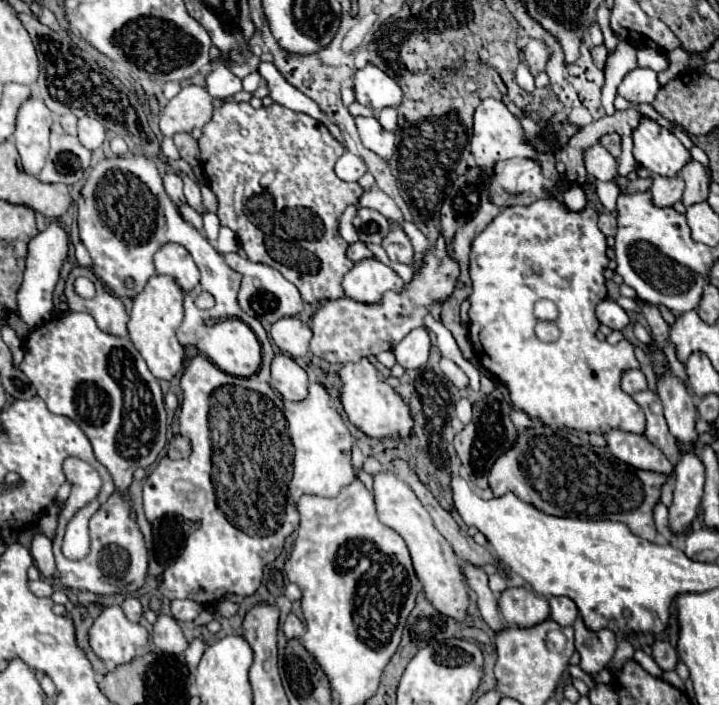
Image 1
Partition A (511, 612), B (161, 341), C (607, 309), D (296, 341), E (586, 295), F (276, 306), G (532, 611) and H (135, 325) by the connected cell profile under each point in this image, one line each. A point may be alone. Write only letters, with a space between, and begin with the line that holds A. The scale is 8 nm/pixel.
A G
B H
C
D
E
F

